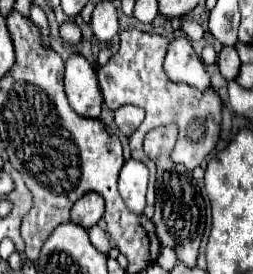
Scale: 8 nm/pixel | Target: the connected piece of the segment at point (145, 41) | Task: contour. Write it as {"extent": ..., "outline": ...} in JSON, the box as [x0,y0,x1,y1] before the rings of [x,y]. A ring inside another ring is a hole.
{"extent":[97,28,221,205],"outline":[[[127,28],[119,34],[119,52],[109,58],[109,62],[101,68],[97,68],[99,86],[105,98],[105,104],[111,110],[117,110],[123,104],[135,104],[145,110],[143,124],[133,132],[129,138],[131,156],[139,162],[145,162],[149,168],[149,182],[146,194],[147,205],[155,204],[156,164],[149,160],[143,152],[143,138],[149,130],[159,126],[177,126],[177,144],[173,148],[173,162],[185,164],[189,170],[199,166],[209,152],[215,148],[219,138],[219,120],[221,120],[221,100],[213,88],[197,90],[191,86],[165,86],[165,72],[163,72],[163,58],[169,46],[169,40],[165,36],[141,32],[137,28]]]}

